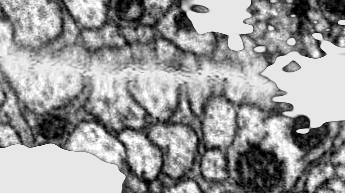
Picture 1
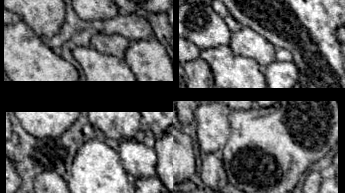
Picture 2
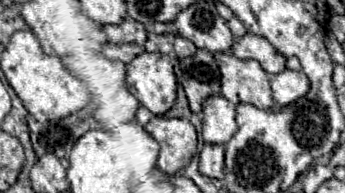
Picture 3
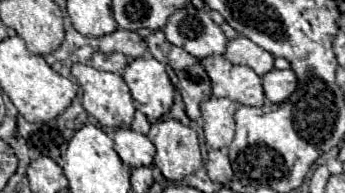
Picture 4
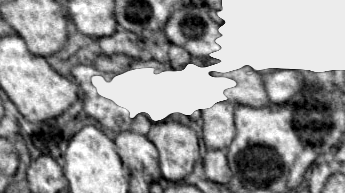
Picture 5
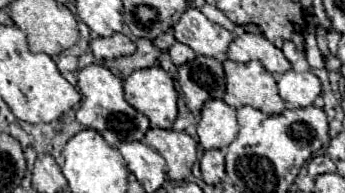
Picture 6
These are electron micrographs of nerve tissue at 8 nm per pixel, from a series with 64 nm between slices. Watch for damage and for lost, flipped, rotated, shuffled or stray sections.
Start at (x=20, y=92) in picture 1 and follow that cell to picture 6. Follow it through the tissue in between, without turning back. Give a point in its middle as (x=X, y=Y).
(x=30, y=83)

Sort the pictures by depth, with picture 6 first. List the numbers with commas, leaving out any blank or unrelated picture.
6, 1, 3, 5, 4, 2

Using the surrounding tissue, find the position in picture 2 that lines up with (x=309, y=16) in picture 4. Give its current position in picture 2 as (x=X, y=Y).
(x=315, y=7)

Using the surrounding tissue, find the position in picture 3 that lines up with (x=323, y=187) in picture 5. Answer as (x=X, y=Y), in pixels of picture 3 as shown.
(x=318, y=191)

